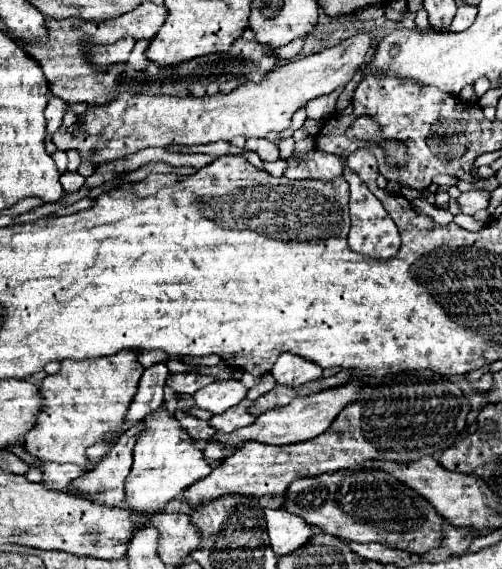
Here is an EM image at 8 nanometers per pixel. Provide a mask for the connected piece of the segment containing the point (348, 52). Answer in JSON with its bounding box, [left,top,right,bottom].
[53,34,371,168]

